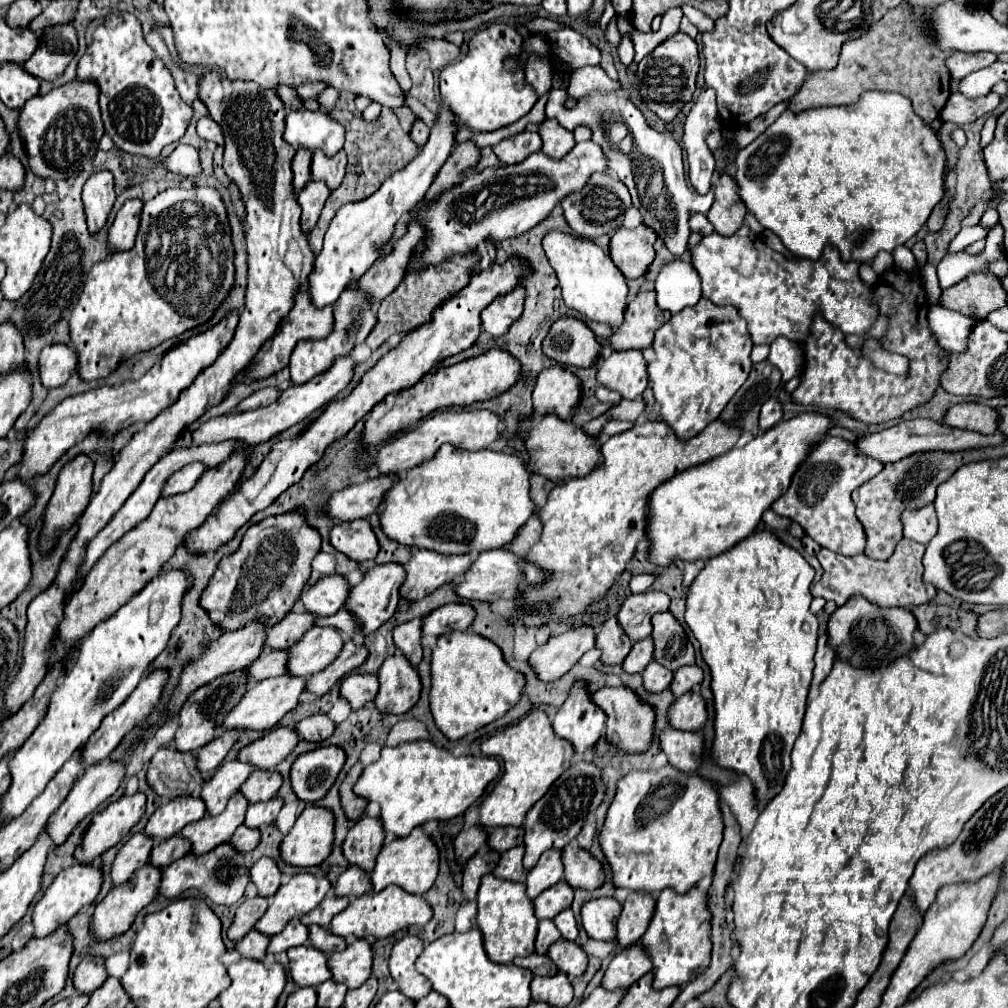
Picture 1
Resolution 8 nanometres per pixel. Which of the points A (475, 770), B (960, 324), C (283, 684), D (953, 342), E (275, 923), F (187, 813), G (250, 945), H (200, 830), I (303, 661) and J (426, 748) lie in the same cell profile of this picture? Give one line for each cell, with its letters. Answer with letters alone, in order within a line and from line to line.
A J
B D
C
E
F
G
H
I

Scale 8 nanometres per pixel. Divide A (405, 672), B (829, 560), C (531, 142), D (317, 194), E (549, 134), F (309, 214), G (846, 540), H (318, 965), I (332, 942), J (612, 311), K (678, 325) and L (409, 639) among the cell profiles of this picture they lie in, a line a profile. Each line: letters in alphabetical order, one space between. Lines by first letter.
A
B
C
D F
E
G
H
I
J
K
L

